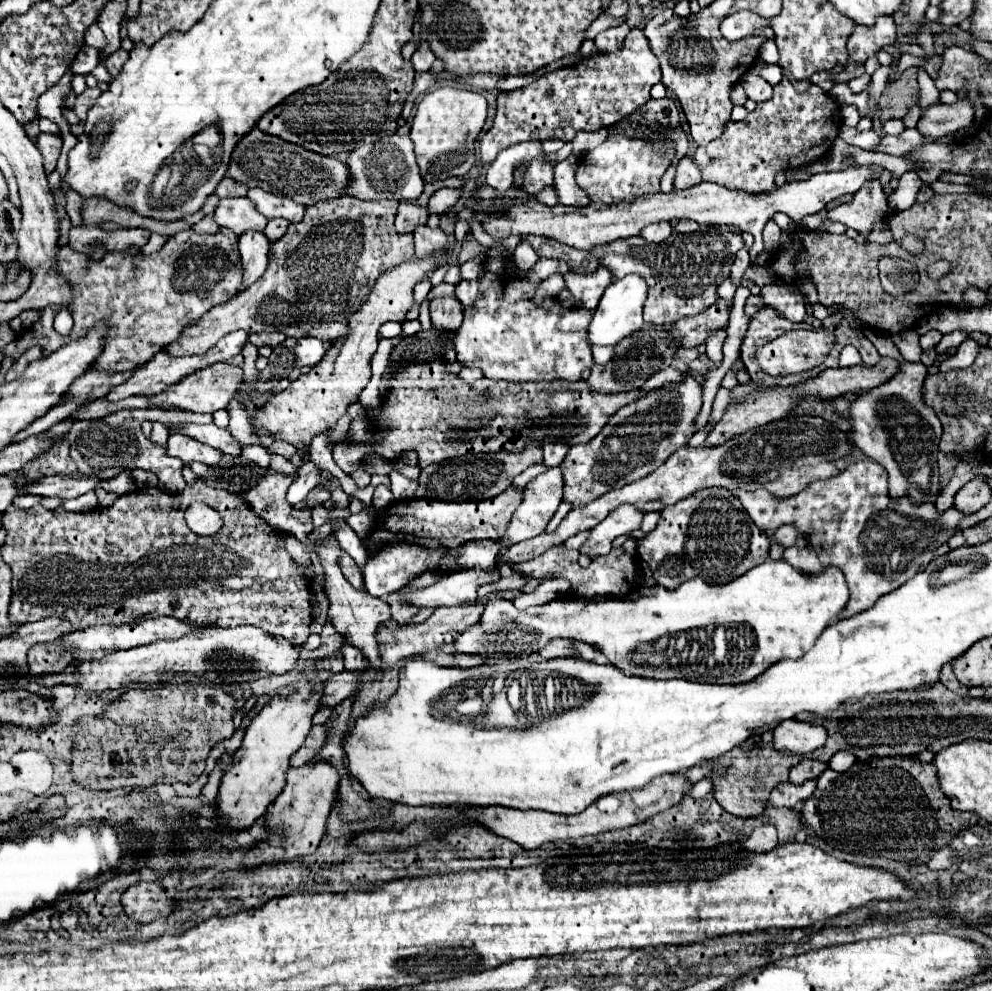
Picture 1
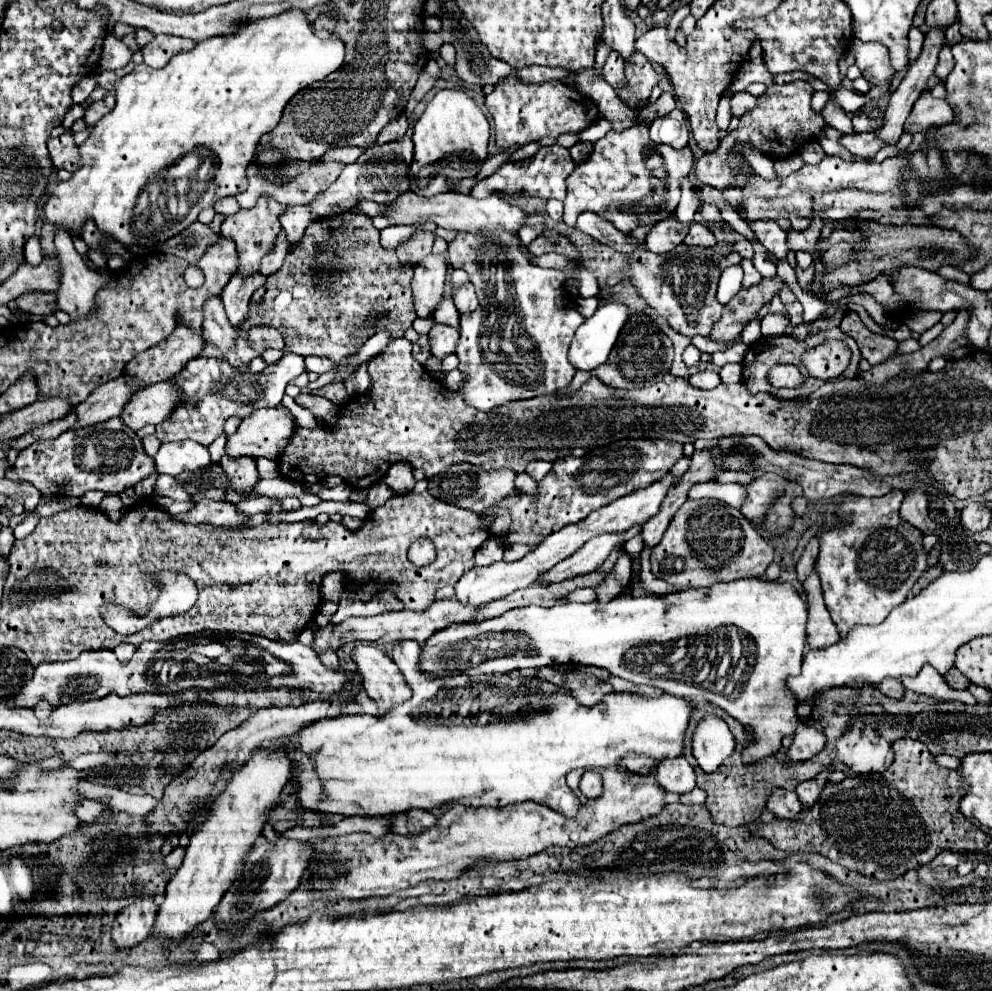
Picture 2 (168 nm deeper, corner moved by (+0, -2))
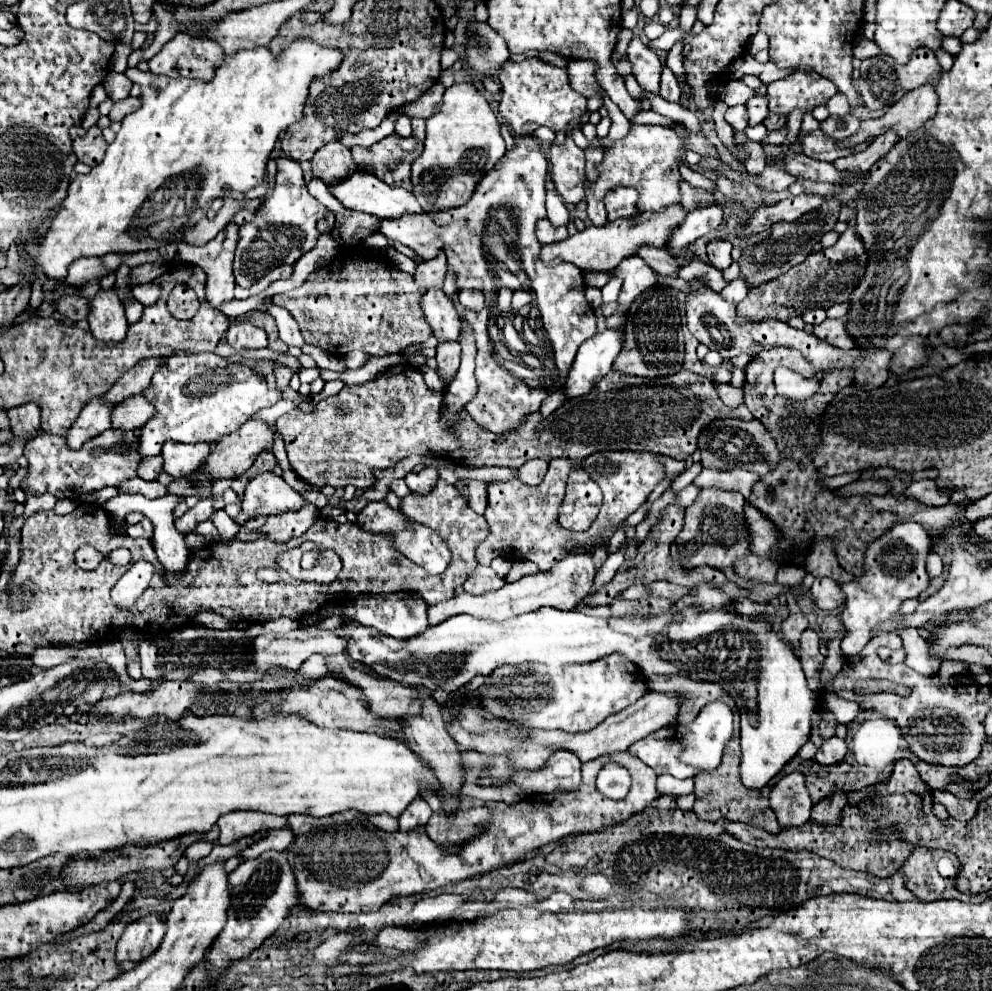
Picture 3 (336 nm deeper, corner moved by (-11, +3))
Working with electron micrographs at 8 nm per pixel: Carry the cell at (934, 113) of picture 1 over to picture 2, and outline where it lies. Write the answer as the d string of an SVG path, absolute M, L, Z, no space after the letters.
M925 91L915 101L913 111L905 123L905 131L907 133L925 133L937 125L947 125L953 119L955 119L953 109L943 99L935 99L929 91Z

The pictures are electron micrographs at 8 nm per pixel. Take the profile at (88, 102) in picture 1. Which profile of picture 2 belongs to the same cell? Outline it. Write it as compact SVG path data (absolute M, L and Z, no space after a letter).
M109 95L109 97L103 99L103 101L91 103L91 105L87 107L87 111L85 111L85 123L87 123L89 127L93 127L103 115L107 115L107 113L113 109L113 105L115 105L115 97L113 97L113 95Z

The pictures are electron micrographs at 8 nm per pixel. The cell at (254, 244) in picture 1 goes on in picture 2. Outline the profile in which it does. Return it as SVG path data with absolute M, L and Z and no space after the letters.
M261 273L253 275L253 277L239 277L239 275L233 275L231 281L225 285L225 289L221 291L221 301L225 305L225 313L227 313L227 319L233 327L239 327L249 315L247 315L247 309L249 309L249 301L251 301L251 295L263 287L265 283L265 277Z

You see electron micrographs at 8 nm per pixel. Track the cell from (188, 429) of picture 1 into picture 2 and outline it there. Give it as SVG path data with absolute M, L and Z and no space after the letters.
M223 455L221 467L227 475L231 489L235 489L239 495L253 493L253 487L259 483L255 459L227 459L227 455Z

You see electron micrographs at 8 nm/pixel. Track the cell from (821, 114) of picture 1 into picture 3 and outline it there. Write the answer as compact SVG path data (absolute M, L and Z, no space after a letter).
M796 70L794 74L776 80L768 86L768 110L786 116L794 110L808 114L816 106L826 104L826 100L836 92L836 86L820 74Z

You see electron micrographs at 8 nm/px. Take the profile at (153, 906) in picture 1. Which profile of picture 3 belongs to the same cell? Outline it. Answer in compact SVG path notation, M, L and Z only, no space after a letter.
M148 914L144 918L128 922L116 946L116 960L144 960L160 946L164 932L166 922L160 914Z

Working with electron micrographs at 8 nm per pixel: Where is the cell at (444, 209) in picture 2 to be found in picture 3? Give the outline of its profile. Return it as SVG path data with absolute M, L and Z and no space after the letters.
M356 172L346 182L336 182L330 186L330 192L348 208L348 210L358 210L366 214L374 214L378 218L400 218L402 214L422 214L422 206L414 198L414 194L406 188L396 188L396 186L386 186L380 178L376 178L370 172Z

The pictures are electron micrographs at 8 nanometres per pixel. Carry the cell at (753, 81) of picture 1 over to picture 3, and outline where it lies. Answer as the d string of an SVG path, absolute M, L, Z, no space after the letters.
M746 104L740 106L732 106L726 110L726 122L734 128L734 130L744 130L748 126L748 118L746 118Z

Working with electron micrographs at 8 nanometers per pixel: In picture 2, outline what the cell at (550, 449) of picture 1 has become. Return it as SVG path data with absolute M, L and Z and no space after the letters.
M531 461L531 463L527 465L525 473L527 473L529 477L533 477L535 481L539 481L539 479L543 479L543 477L547 475L549 469L551 469L551 463L549 463L549 461Z

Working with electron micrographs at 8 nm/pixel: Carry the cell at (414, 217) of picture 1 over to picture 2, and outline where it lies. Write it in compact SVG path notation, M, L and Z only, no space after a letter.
M417 231L409 241L405 241L397 249L399 263L401 265L411 265L411 267L419 265L431 253L433 241L435 241L435 235L431 231Z

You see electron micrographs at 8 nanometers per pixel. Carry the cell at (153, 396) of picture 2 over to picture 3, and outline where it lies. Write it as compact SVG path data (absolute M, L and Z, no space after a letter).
M144 394L130 396L114 408L112 428L136 430L136 428L142 428L150 418L154 418L154 414L156 414L154 404L148 402Z

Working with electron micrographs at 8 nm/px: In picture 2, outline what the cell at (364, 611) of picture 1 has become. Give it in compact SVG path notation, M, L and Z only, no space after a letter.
M355 645L351 657L363 677L363 689L379 707L379 715L385 715L393 705L411 699L411 687L403 673L381 649L375 645Z

